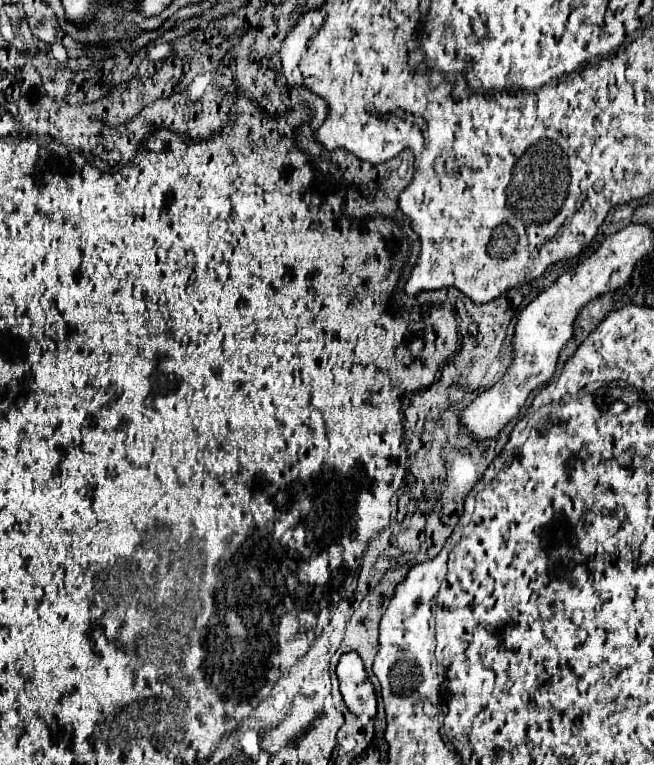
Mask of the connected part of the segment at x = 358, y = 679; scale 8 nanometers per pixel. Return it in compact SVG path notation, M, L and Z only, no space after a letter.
M348 652L340 658L336 676L348 712L358 718L376 718L376 692L366 678L364 664L356 652Z

